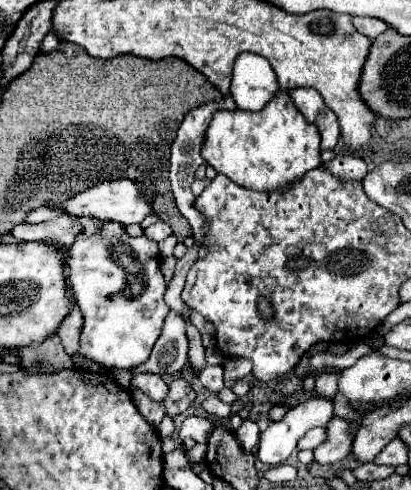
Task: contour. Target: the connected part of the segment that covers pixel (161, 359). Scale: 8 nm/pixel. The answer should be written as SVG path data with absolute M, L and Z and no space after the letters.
M173 311L167 315L163 333L155 343L149 359L141 365L135 365L135 373L155 373L155 375L177 375L187 363L187 337L185 321Z

